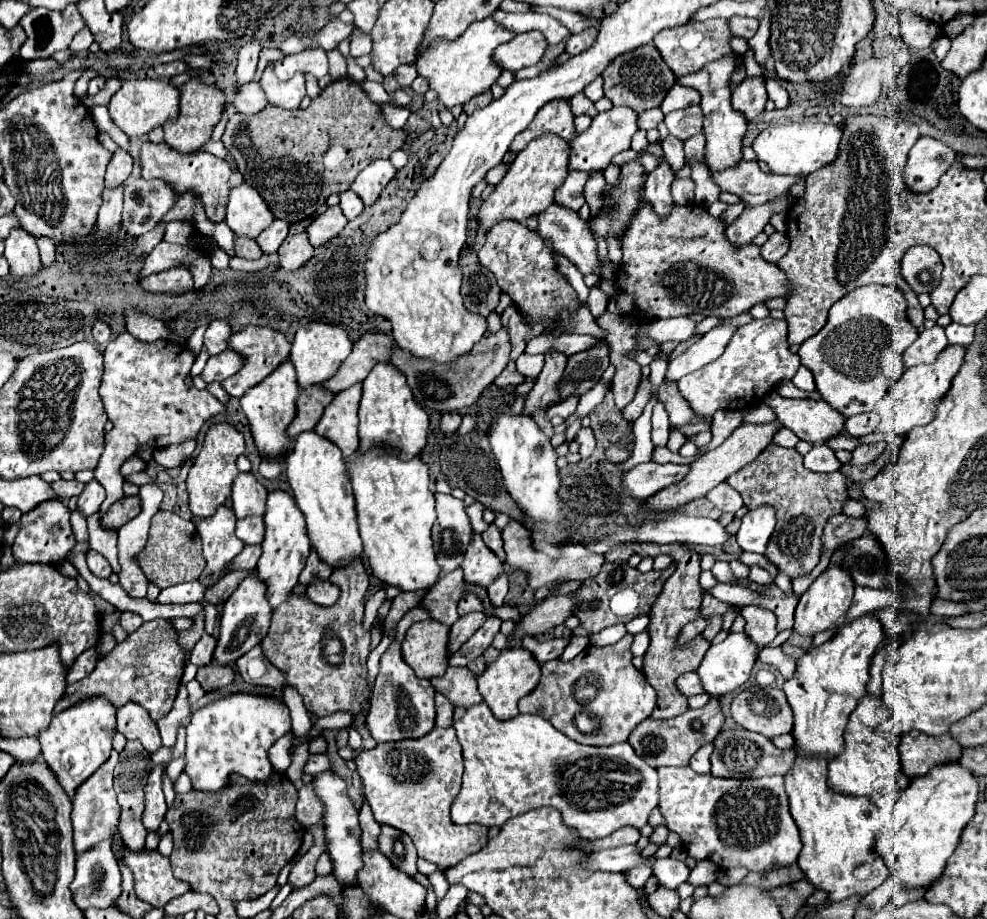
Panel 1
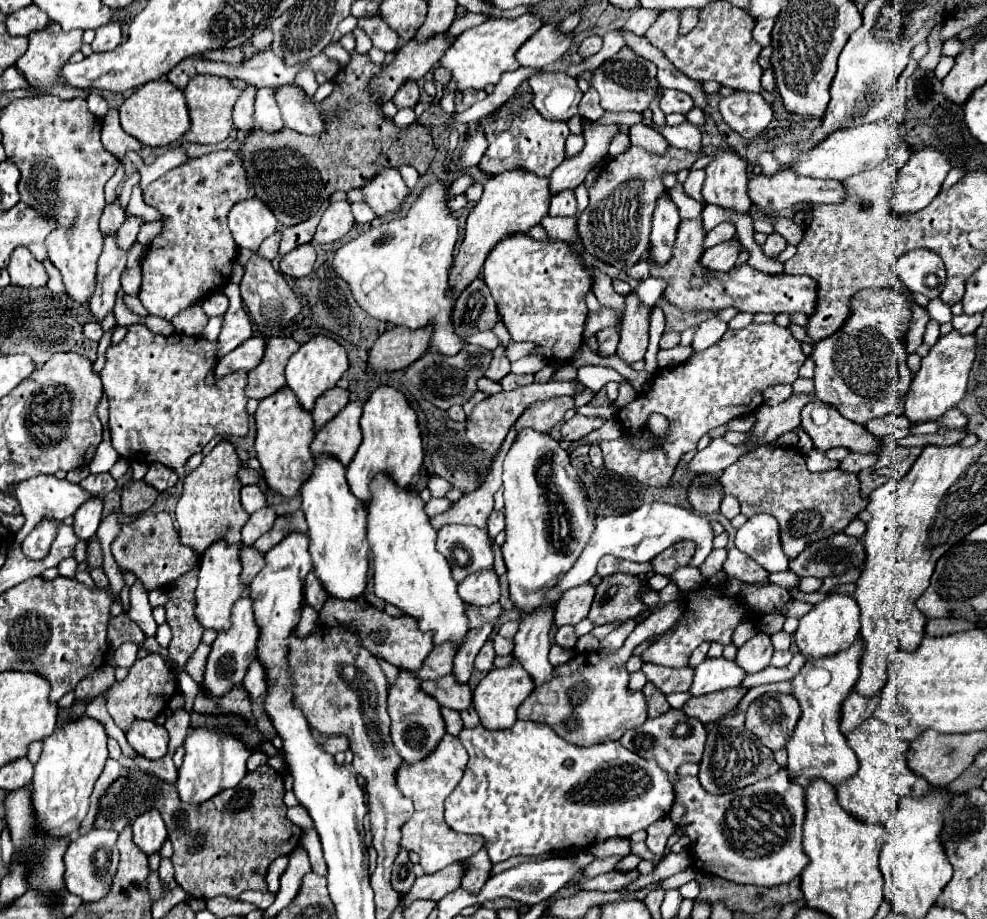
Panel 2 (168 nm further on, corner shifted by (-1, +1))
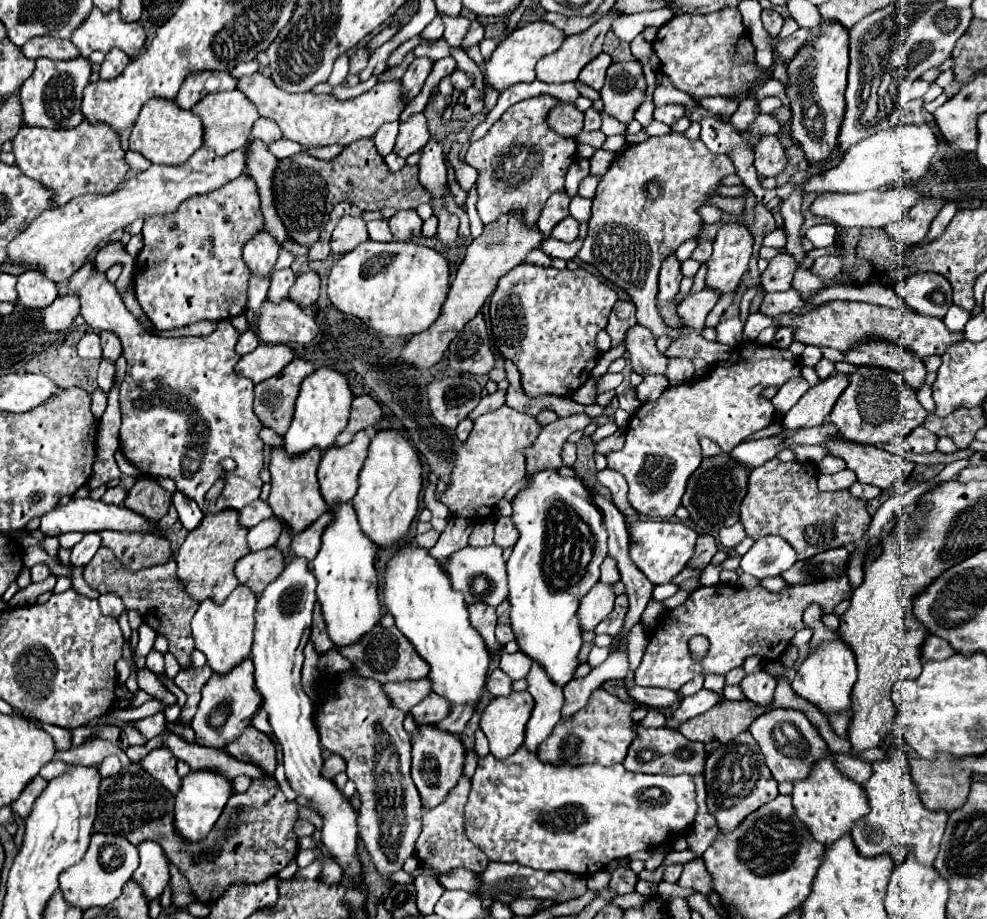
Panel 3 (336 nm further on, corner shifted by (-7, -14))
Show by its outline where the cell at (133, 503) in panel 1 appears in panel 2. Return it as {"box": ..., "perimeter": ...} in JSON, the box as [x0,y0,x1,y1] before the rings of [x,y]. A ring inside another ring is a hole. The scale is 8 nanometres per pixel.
{"box":[122,480,158,516],"perimeter":[[[128,480],[122,486],[122,514],[138,516],[146,512],[158,498],[158,490],[146,484],[144,480]]]}

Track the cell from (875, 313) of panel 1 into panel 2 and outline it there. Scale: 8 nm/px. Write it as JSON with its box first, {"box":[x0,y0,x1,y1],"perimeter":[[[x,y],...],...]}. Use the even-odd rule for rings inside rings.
{"box":[814,288,912,426],"perimeter":[[[888,288],[858,292],[852,300],[848,322],[836,334],[814,346],[814,396],[824,404],[834,406],[844,418],[862,426],[872,418],[904,414],[904,396],[912,380],[904,346],[908,322],[910,304],[906,294]]]}

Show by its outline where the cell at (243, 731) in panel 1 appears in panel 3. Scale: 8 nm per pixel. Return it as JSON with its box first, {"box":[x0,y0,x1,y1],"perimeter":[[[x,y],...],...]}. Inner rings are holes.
{"box":[174,769,232,839],"perimeter":[[[214,769],[190,771],[182,779],[182,787],[176,793],[176,805],[174,805],[176,829],[182,835],[186,835],[186,839],[204,839],[204,835],[208,835],[208,831],[218,821],[230,795],[232,795],[232,781],[228,777],[224,777],[222,773],[218,773]]]}

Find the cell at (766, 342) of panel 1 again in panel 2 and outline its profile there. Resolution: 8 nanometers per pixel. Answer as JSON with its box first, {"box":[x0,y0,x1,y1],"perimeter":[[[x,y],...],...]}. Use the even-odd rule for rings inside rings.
{"box":[600,324,806,488],"perimeter":[[[750,324],[742,330],[724,332],[724,336],[716,344],[706,348],[704,352],[694,354],[692,358],[688,358],[682,364],[660,368],[654,374],[654,378],[648,386],[648,392],[640,392],[636,396],[636,400],[632,400],[630,404],[626,404],[624,408],[618,410],[616,418],[618,418],[620,426],[624,428],[624,434],[614,442],[600,442],[606,468],[614,470],[620,476],[630,476],[630,478],[634,478],[634,480],[638,480],[640,484],[646,484],[646,486],[654,486],[654,488],[668,486],[670,478],[676,470],[676,464],[682,460],[682,456],[686,452],[696,450],[698,440],[706,432],[714,430],[716,426],[728,424],[734,418],[756,412],[756,408],[764,402],[762,392],[768,386],[774,386],[774,384],[792,384],[798,378],[798,370],[804,364],[804,360],[806,360],[806,356],[802,354],[800,342],[790,334],[788,328],[780,328],[778,324]],[[650,414],[664,414],[668,418],[670,424],[668,424],[668,436],[666,438],[654,436],[654,432],[648,426]],[[640,436],[654,438],[654,442],[658,446],[648,448],[648,450],[634,448],[632,440],[640,438]]]}

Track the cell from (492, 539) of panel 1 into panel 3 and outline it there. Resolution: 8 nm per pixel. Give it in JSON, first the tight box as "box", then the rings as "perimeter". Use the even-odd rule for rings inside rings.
{"box":[494,517,518,549],"perimeter":[[[498,517],[496,519],[496,525],[494,525],[494,543],[502,549],[508,549],[508,547],[514,547],[518,535],[516,535],[516,527],[512,527],[512,519],[510,517]]]}

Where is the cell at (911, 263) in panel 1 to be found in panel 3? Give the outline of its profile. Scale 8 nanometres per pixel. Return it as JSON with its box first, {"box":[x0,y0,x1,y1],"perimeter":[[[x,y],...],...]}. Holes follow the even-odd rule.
{"box":[894,273,952,317],"perimeter":[[[916,273],[894,285],[902,301],[920,315],[944,317],[952,305],[952,287],[944,275]]]}

